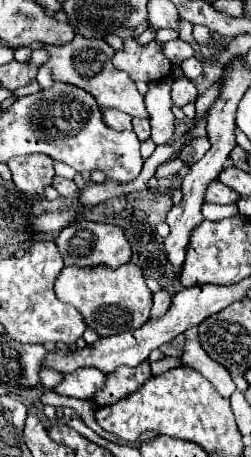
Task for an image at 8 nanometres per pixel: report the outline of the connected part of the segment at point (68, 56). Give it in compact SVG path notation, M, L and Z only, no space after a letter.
M76 35L68 45L62 45L62 47L46 45L46 51L50 53L50 57L38 69L38 77L36 77L40 87L48 89L48 85L52 85L54 81L68 81L70 85L80 85L80 89L86 89L88 93L92 93L102 109L118 109L122 113L128 113L130 117L148 119L144 97L138 93L136 83L124 71L118 71L112 65L114 49L108 43L104 43L104 39L84 39Z

